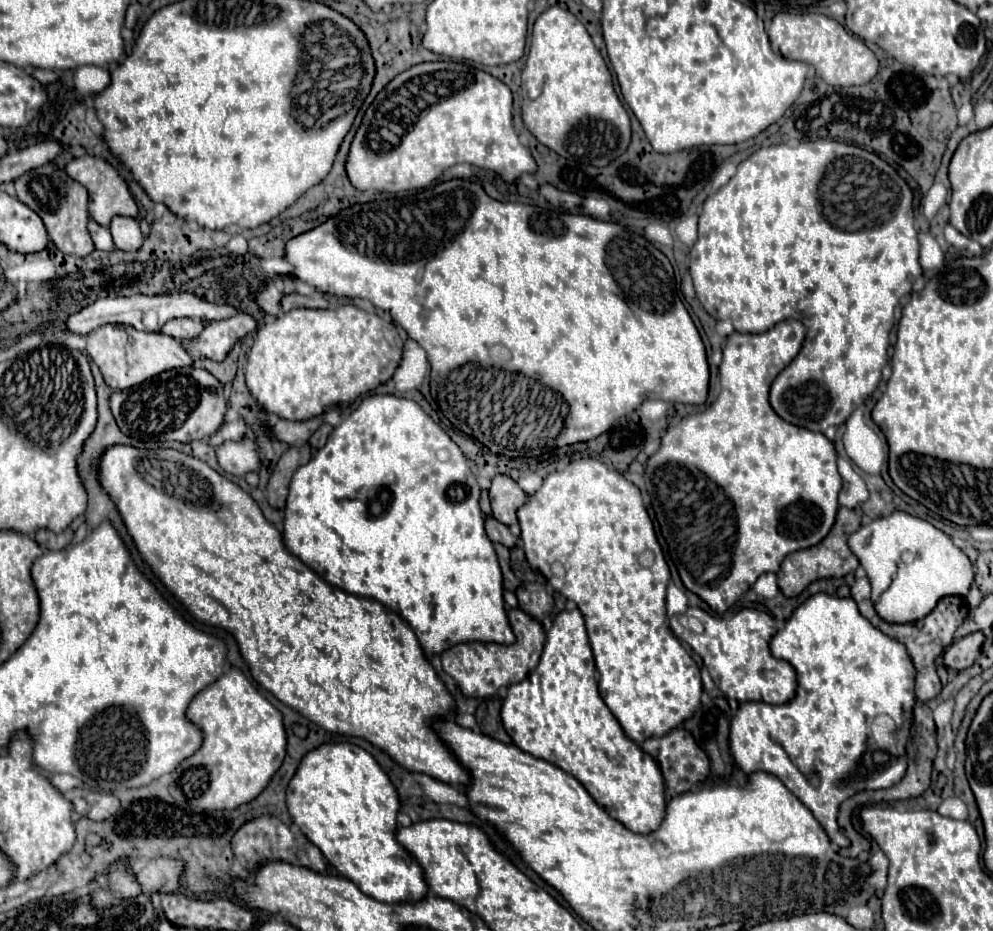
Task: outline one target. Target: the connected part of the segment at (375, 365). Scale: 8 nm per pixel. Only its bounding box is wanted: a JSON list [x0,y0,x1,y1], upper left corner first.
[247,306,403,420]

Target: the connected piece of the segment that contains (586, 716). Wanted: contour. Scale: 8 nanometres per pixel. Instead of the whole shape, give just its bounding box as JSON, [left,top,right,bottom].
[501,608,665,834]

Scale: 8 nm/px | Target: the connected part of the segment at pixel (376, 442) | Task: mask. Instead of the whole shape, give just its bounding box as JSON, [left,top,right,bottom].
[283,394,515,656]

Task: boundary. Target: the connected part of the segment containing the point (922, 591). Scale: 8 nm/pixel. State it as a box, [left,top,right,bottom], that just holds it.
[847,512,973,624]

